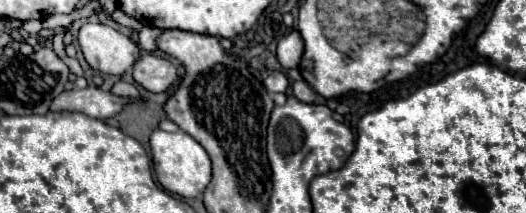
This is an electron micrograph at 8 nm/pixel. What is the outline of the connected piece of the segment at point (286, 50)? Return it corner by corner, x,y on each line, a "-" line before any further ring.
292,31
278,42
278,62
285,69
297,68
304,52
304,42
298,31

